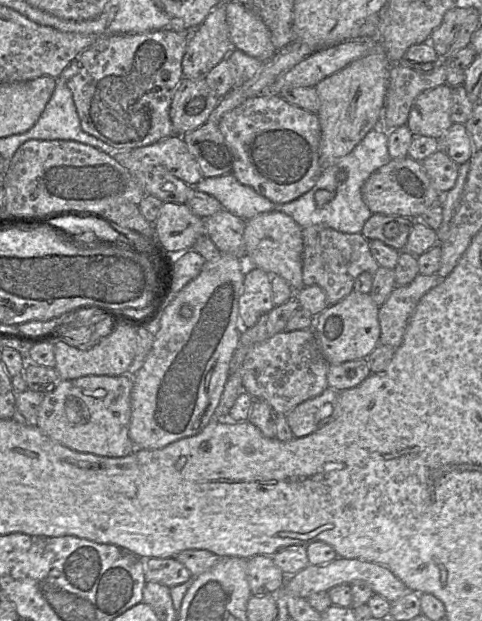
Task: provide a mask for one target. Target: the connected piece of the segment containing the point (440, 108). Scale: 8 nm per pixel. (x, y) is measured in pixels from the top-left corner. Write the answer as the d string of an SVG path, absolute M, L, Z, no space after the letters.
M443 84L423 91L414 100L406 126L413 136L441 138L452 126L452 87Z

